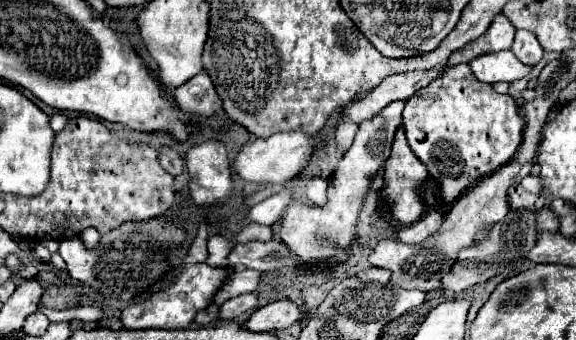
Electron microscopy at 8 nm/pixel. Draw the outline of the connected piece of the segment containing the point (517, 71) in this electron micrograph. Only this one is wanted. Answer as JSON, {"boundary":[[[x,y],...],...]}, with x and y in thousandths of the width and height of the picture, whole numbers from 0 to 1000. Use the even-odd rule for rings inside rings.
{"boundary":[[[887,147],[849,153],[811,182],[832,241],[859,247],[859,241],[894,241],[922,212],[922,194],[905,188]]]}

